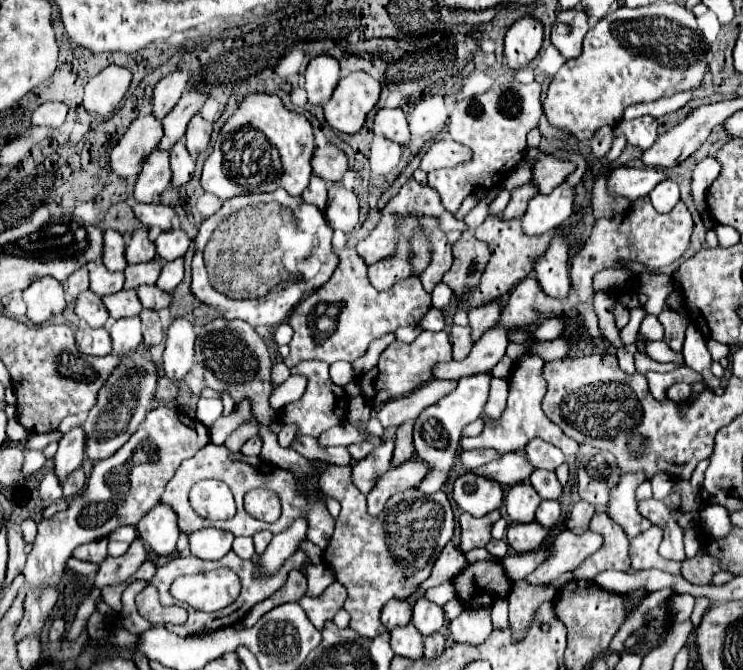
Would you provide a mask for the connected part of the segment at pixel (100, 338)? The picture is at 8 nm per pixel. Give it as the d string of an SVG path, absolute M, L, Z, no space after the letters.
M80 328L76 332L76 346L90 356L110 354L110 334L106 328Z

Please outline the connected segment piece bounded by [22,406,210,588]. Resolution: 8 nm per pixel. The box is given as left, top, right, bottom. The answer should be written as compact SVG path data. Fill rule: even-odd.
M156 406L150 410L144 424L140 424L140 428L132 434L132 440L128 440L116 456L94 464L88 486L70 502L68 510L38 522L38 536L22 570L26 584L30 588L40 588L42 584L60 588L66 562L76 546L106 538L118 526L136 526L142 516L158 504L164 486L170 482L182 460L192 458L208 442L208 428L196 418L188 418L168 406ZM160 450L162 458L158 458Z

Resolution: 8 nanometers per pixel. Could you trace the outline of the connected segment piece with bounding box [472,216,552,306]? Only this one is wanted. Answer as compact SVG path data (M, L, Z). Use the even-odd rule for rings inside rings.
M486 218L482 224L475 230L474 236L484 241L490 248L490 262L488 262L488 274L482 276L476 294L472 296L472 306L488 304L498 300L500 296L508 294L520 280L524 280L532 272L532 260L540 256L550 242L550 232L542 236L526 236L522 232L520 220L508 220L500 222L500 218Z

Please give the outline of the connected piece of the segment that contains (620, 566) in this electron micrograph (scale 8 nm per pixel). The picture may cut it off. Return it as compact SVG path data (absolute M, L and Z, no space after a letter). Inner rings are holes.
M606 512L594 514L590 530L600 532L604 536L604 544L580 568L574 570L575 579L593 580L602 570L622 570L622 572L630 570L630 558L626 556L628 538L624 530Z

